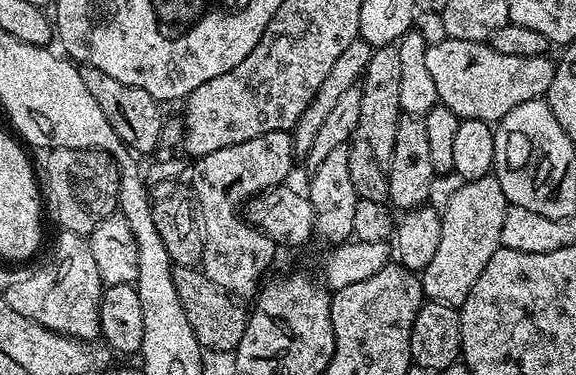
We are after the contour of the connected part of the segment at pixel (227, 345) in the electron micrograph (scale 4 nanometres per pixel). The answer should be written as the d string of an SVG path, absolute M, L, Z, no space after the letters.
M177 266L172 269L174 276L174 288L178 291L178 300L182 301L182 310L186 313L186 320L193 329L195 338L198 340L203 349L218 350L220 352L235 351L238 341L245 332L245 324L247 322L247 309L237 299L225 293L224 290L218 288L216 284L208 276L204 274L203 269L191 266Z

